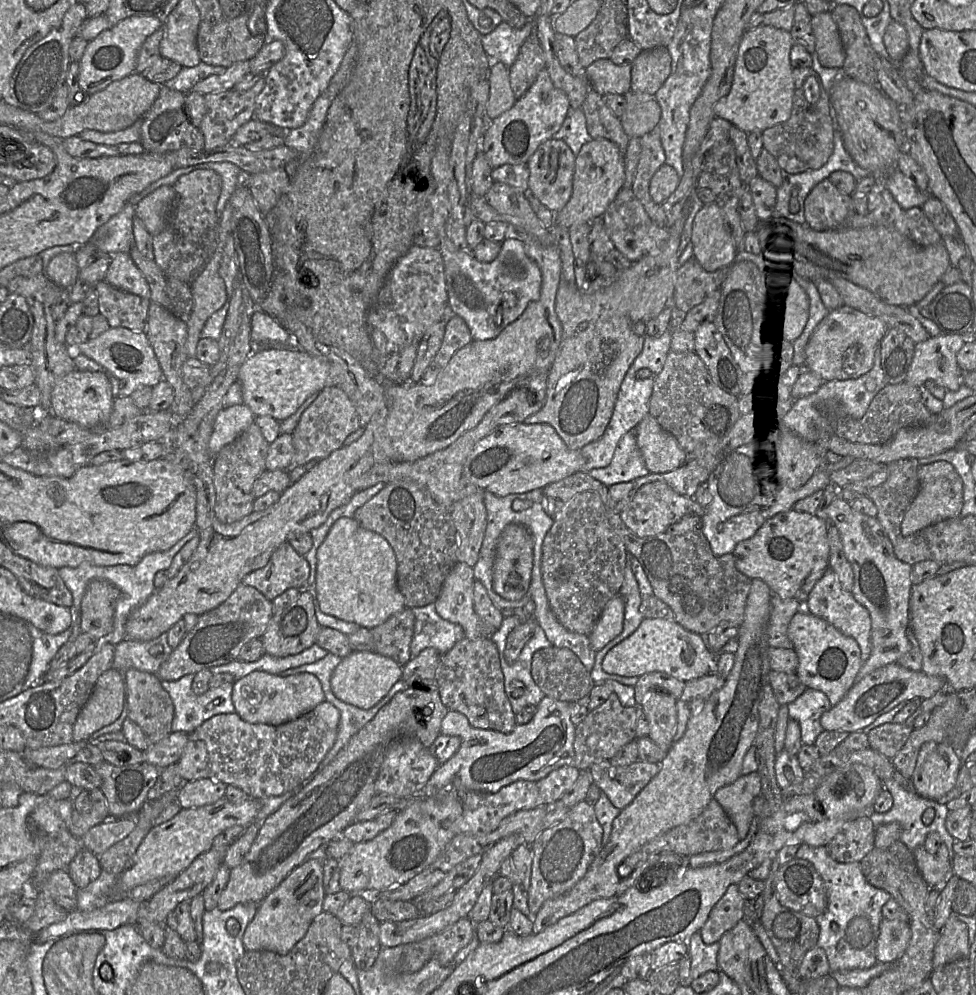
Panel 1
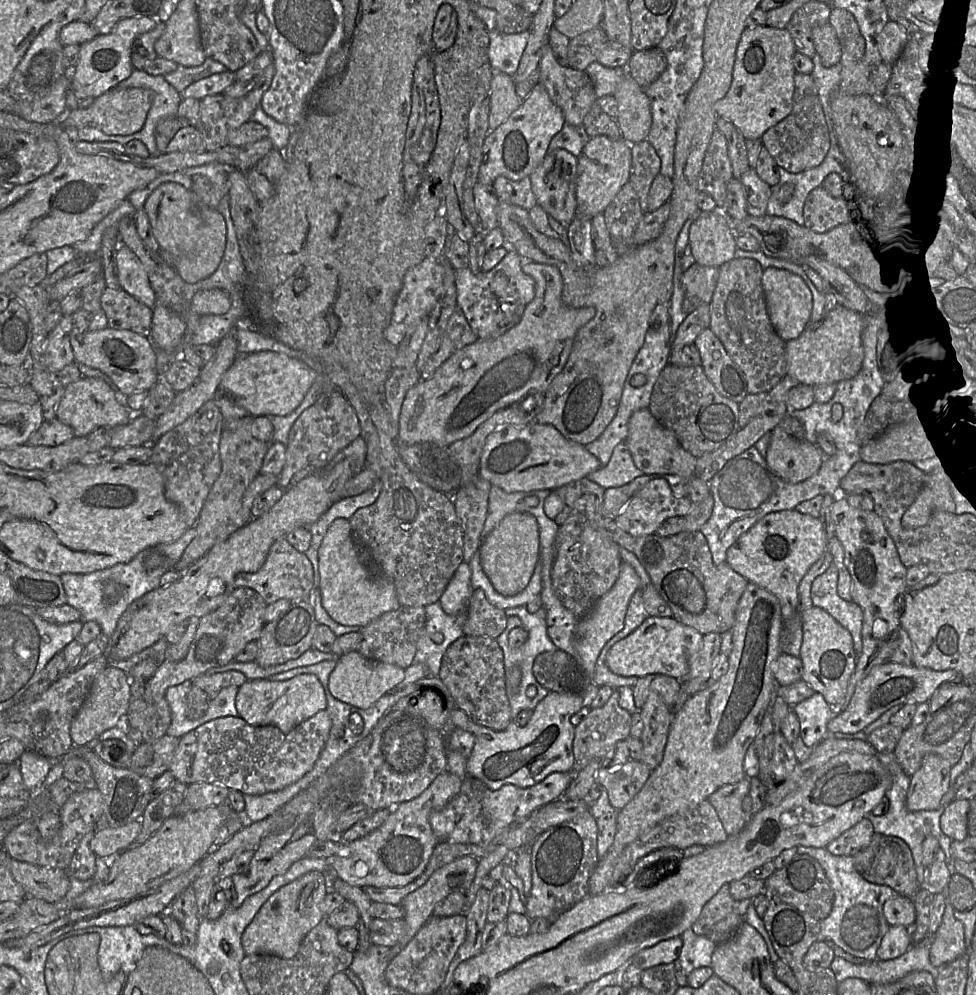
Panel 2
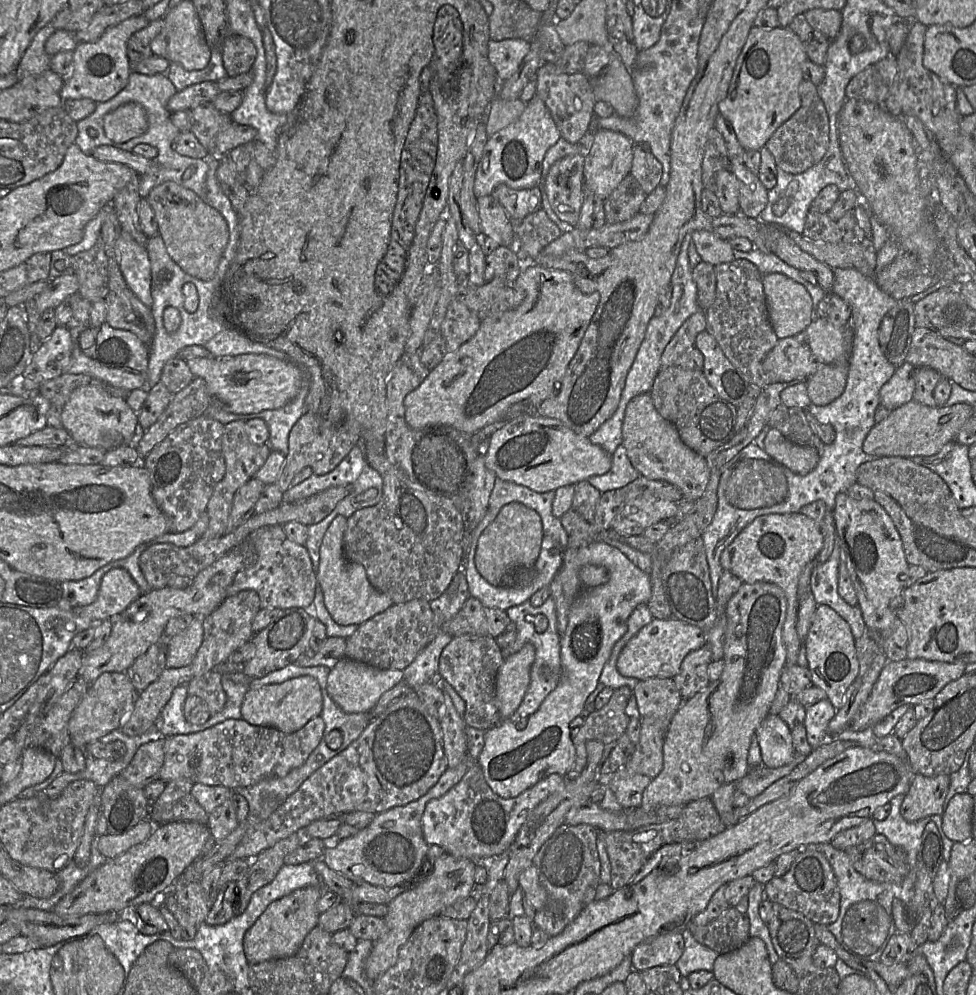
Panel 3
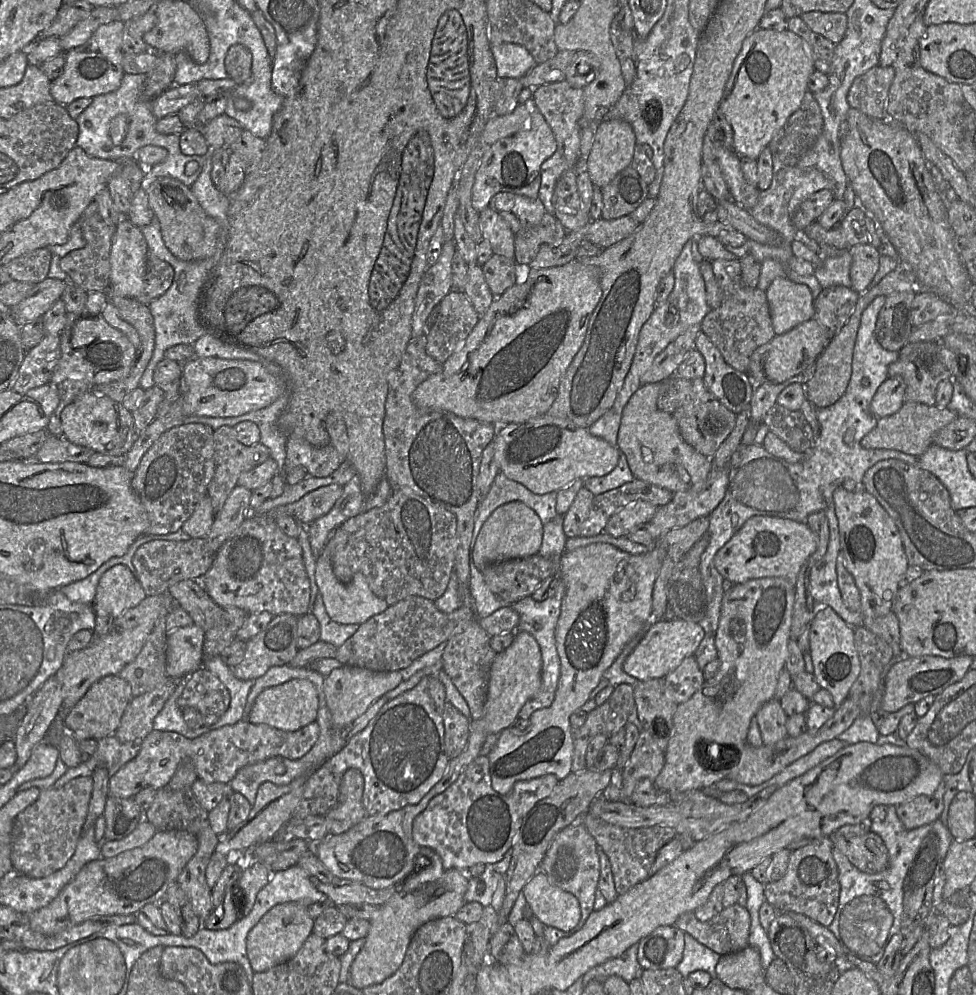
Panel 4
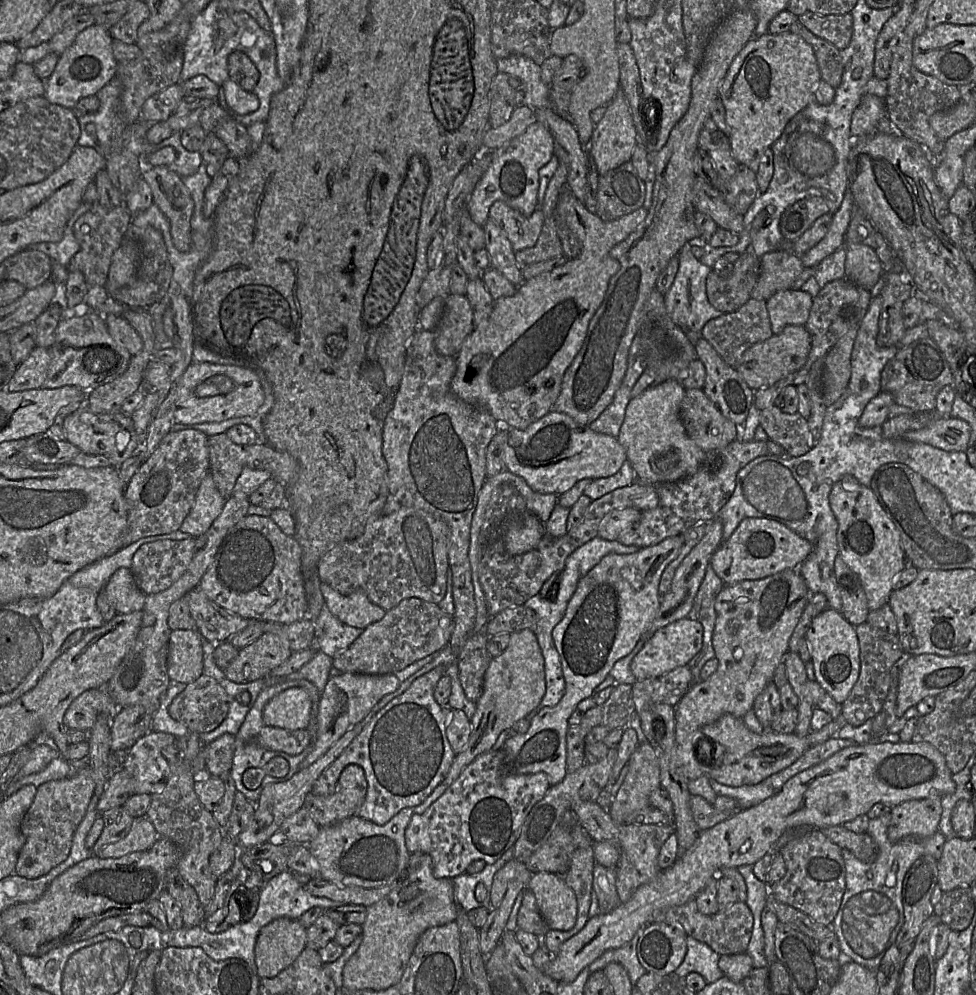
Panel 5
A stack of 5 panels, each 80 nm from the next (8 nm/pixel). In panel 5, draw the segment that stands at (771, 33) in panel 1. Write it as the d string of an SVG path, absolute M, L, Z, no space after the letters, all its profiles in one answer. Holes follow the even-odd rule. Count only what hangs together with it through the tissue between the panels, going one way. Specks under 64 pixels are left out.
M791 32L766 33L750 39L734 58L719 91L725 107L725 118L730 131L732 155L757 173L765 150L782 135L788 122L809 104L816 102L815 91L822 80L814 50L802 37Z

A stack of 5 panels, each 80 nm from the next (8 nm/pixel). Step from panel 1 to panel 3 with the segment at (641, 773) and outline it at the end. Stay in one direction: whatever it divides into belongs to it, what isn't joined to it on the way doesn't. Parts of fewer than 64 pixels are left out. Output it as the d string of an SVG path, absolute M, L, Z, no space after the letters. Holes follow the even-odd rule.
M625 768L610 777L598 777L602 787L610 788L623 808L639 807L642 795L651 778L642 774L628 773Z

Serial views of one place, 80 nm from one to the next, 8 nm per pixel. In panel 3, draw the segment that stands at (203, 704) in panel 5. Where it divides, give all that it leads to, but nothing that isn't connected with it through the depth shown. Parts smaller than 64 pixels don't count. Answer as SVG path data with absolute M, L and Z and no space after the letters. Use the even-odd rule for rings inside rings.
M211 670L194 678L187 684L188 695L198 696L204 700L211 716L222 711L227 701L221 679L222 676L217 670Z

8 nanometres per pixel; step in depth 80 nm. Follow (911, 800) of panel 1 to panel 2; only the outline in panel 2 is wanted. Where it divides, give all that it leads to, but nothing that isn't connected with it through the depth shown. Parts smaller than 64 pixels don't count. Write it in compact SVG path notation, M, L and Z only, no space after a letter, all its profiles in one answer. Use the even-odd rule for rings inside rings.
M894 752L888 754L879 754L879 758L891 775L891 786L885 794L890 802L890 807L888 812L882 816L875 816L873 813L869 813L867 817L873 824L875 833L897 837L903 840L909 846L914 860L919 883L921 888L924 888L925 868L922 864L922 843L927 836L931 835L937 838L940 848L944 851L946 863L950 865L950 868L953 867L953 858L950 850L952 839L943 833L940 826L940 818L945 810L945 806L941 805L937 810L933 811L909 811L906 807L906 798L910 787L911 777L905 774L902 767L899 765Z

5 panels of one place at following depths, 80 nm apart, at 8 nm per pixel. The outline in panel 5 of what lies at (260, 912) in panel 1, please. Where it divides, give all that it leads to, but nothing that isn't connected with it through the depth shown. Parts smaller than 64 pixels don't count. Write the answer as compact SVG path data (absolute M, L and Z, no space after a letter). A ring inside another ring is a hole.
M277 918L261 928L255 944L256 974L273 978L289 967L304 950L307 929L299 920Z

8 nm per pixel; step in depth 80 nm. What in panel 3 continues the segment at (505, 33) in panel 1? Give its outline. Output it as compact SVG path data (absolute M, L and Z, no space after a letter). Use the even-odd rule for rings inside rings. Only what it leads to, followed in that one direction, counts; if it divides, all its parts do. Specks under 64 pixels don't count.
M522 39L489 42L489 60L495 67L499 81L510 79L530 50L530 43Z

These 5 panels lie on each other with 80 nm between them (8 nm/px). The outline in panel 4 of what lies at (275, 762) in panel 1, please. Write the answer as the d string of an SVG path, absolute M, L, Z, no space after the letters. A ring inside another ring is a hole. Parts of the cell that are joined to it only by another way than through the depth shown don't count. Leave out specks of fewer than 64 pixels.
M240 720L233 725L204 733L188 739L172 731L152 730L139 742L138 753L147 758L149 769L145 775L146 786L155 790L167 786L182 760L189 758L195 767L197 777L205 782L222 782L229 784L242 767L264 761L272 757L296 760L303 757L317 742L320 733L316 721L293 731L283 731L266 724L252 724Z

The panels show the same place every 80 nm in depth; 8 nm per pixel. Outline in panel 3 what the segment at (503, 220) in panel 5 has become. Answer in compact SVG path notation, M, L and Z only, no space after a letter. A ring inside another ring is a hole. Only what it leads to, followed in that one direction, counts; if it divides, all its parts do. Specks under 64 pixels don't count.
M500 184L492 195L513 222L521 222L527 215L542 208L540 187L512 189L505 184Z

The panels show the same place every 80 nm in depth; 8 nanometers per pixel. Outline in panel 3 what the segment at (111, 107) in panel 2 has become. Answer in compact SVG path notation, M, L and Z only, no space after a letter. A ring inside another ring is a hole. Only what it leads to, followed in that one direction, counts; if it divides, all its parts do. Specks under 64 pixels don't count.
M138 103L124 104L104 118L104 132L114 143L125 143L146 132L148 128L145 109Z

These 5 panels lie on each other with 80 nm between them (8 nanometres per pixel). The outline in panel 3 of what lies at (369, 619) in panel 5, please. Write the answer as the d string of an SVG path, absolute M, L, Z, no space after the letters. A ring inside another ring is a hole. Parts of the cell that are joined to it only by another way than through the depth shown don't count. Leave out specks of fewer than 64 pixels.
M337 516L329 525L319 550L319 567L316 573L318 586L323 592L324 604L332 619L339 625L361 625L379 614L394 602L385 593L374 588L366 575L364 567L346 559L343 551L343 536L347 518Z

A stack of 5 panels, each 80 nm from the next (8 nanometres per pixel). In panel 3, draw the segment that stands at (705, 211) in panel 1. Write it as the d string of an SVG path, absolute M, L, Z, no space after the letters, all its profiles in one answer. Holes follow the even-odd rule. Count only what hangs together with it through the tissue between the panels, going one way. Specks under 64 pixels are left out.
M696 230L692 232L692 242L695 244L702 261L714 266L731 262L735 259L733 254L734 249L729 241L712 232Z

